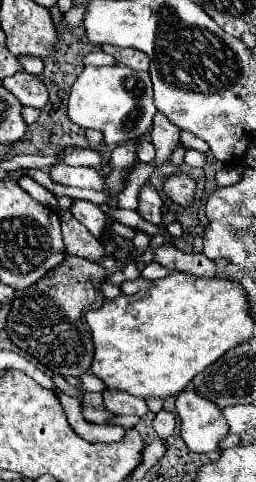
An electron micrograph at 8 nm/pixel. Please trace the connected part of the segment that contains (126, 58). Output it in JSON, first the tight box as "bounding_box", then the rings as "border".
{"bounding_box":[102,45,150,71],"border":[[[104,45],[102,51],[110,53],[118,63],[128,65],[128,67],[132,67],[136,71],[148,71],[148,67],[150,67],[148,55],[138,51],[138,49],[122,49],[122,47],[114,47],[114,45]]]}

